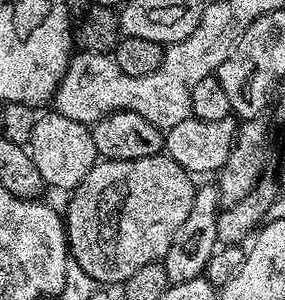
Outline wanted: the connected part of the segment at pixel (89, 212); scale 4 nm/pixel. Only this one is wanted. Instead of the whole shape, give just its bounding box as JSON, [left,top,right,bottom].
[63,152,196,284]

